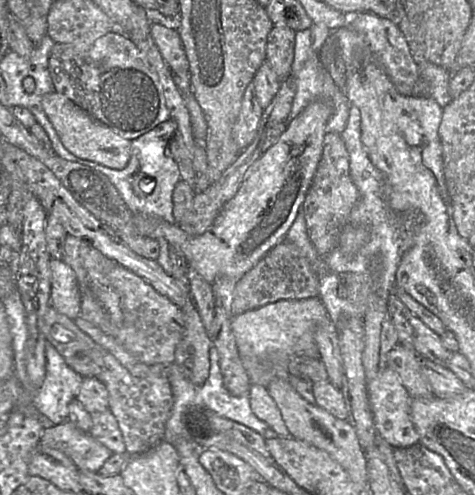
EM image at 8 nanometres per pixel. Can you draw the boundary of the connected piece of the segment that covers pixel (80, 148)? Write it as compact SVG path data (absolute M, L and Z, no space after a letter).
M56 91L43 95L42 108L63 146L73 155L112 169L123 169L130 158L130 141L93 119L69 98Z

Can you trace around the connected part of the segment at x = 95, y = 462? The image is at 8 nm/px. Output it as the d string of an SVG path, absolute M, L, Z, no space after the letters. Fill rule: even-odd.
M69 420L45 428L39 446L57 449L69 457L78 470L91 472L97 472L113 454L90 433L81 431Z

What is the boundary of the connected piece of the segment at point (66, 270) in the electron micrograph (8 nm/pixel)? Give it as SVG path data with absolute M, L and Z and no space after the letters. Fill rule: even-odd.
M52 258L50 305L59 313L74 320L79 316L81 296L76 275L64 261Z

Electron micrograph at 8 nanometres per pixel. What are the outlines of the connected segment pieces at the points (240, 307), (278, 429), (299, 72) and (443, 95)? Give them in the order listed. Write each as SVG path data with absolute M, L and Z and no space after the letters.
M285 238L237 281L230 314L236 316L279 300L318 297L320 281L328 272L329 267L323 257L309 260L296 244Z
M257 384L251 385L249 389L249 403L252 413L265 422L269 428L273 429L278 436L291 436L266 387Z
M310 29L295 32L294 61L292 64L291 78L295 86L295 93L286 126L292 121L311 101L316 99L328 100L333 105L333 115L326 125L326 132L341 134L345 129L349 116L349 101L344 91L333 82L329 72L323 66L319 53L313 49Z
M423 61L417 65L419 79L415 84L413 96L428 96L442 108L447 106L452 101L449 92L450 70L429 61Z

